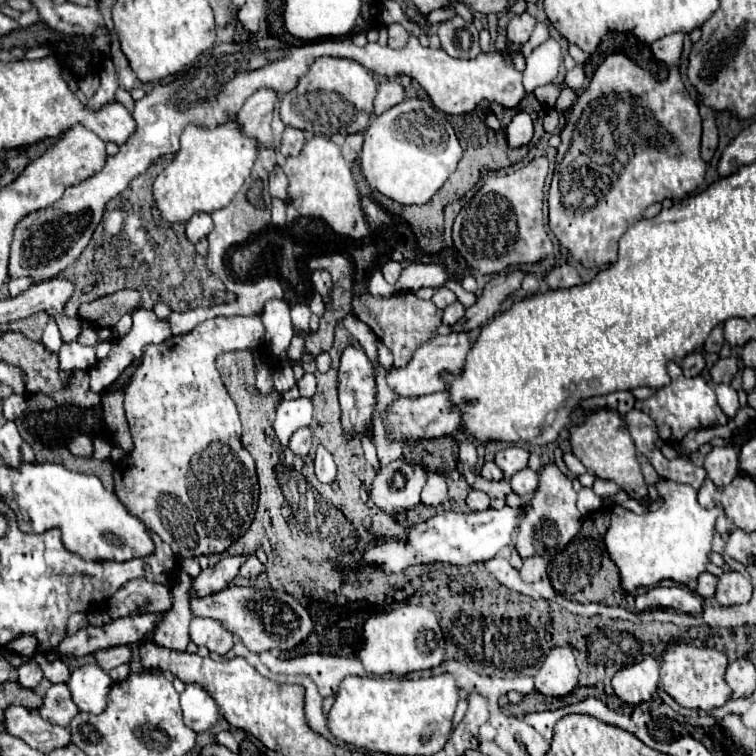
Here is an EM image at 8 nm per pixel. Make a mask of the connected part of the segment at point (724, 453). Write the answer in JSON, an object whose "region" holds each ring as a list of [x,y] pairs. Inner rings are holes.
{"region":[[[734,445],[712,447],[712,451],[704,459],[704,469],[708,477],[714,481],[714,485],[718,487],[730,485],[730,481],[740,473],[738,451],[734,449]]]}

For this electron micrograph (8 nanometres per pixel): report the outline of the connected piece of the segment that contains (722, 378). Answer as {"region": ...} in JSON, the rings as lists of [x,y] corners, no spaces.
{"region":[[[734,355],[726,359],[718,359],[718,363],[710,369],[714,383],[730,383],[736,373],[738,373],[738,359]]]}

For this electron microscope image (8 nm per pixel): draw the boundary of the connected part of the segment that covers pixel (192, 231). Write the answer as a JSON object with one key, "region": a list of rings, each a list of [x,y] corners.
{"region":[[[196,213],[188,223],[186,223],[186,237],[190,243],[198,243],[202,237],[206,237],[214,229],[212,217],[208,213]]]}

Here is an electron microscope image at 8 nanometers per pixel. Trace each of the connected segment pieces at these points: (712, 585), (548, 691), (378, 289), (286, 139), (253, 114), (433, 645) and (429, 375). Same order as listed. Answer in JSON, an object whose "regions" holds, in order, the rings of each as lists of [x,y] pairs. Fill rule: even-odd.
{"regions":[[[[702,573],[700,577],[698,577],[698,587],[696,587],[696,593],[700,595],[700,597],[714,597],[714,593],[716,593],[716,583],[718,583],[718,577],[714,577],[714,575],[710,575],[710,573]]],[[[554,647],[540,671],[536,673],[536,689],[542,695],[564,697],[578,685],[578,667],[570,647]]],[[[376,271],[376,273],[372,275],[370,283],[368,283],[368,293],[370,293],[370,295],[376,295],[376,297],[382,297],[382,299],[388,299],[388,297],[392,297],[392,295],[396,293],[396,287],[394,287],[394,285],[388,285],[388,283],[384,281],[382,273]]],[[[286,127],[284,135],[282,135],[282,155],[284,157],[290,157],[290,155],[298,155],[302,151],[306,143],[306,135],[304,131],[300,129],[294,129],[294,127]]],[[[260,89],[256,91],[240,109],[238,121],[242,123],[242,131],[248,137],[258,139],[258,147],[272,147],[272,111],[276,105],[276,91]]],[[[402,605],[388,613],[372,615],[364,625],[364,647],[360,651],[360,661],[372,675],[392,673],[396,677],[438,667],[444,661],[444,637],[436,615],[420,605]]],[[[450,333],[450,335],[438,335],[434,339],[430,339],[426,345],[422,345],[412,361],[408,363],[408,367],[404,369],[392,369],[388,373],[388,385],[402,397],[422,397],[428,393],[436,393],[436,391],[444,391],[448,387],[448,383],[442,379],[442,373],[448,371],[452,375],[460,375],[466,363],[466,355],[472,347],[472,341],[466,333]]]]}

